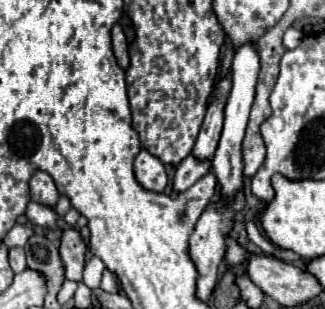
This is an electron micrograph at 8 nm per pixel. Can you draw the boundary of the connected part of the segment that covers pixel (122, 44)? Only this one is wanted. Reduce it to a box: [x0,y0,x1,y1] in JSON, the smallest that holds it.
[112,23,130,69]

